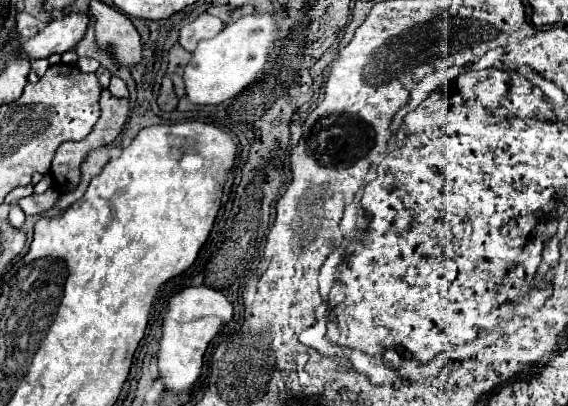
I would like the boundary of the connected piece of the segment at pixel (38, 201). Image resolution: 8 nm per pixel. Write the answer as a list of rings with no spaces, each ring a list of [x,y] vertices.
[[[48,189],[48,191],[42,193],[42,195],[32,193],[30,197],[20,199],[18,205],[22,207],[22,211],[24,211],[26,215],[36,215],[36,213],[44,213],[44,211],[52,209],[52,207],[56,205],[58,197],[60,197],[60,193],[58,193],[56,189]]]

